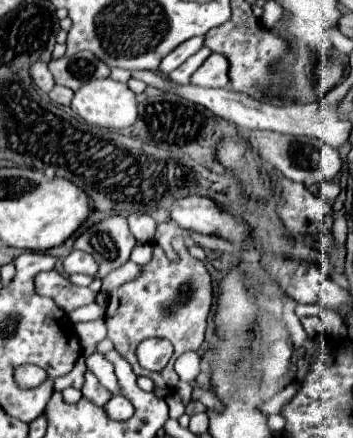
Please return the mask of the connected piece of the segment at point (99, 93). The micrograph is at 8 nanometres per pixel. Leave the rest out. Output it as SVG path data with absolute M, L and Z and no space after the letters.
M103 78L97 82L85 82L73 100L73 112L77 112L87 124L121 130L129 128L137 120L137 100L127 84Z

